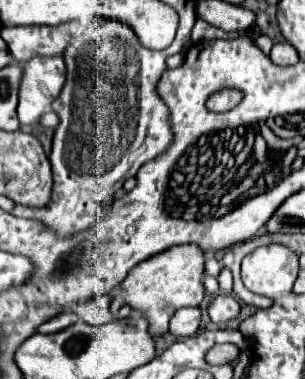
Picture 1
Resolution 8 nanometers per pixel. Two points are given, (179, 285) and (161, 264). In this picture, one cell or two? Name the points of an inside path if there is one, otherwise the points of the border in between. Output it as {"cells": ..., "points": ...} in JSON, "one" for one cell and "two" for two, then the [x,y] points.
{"cells":"one","points":[[171,265]]}

